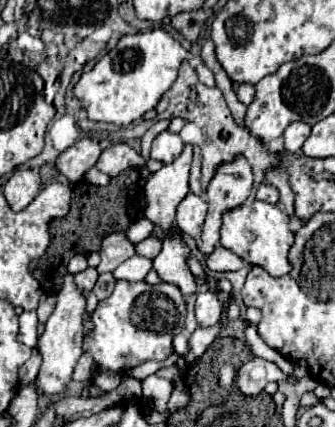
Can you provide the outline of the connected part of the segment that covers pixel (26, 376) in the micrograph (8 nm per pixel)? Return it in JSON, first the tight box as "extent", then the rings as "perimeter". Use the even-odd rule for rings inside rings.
{"extent":[19,347,41,385],"perimeter":[[[35,347],[35,349],[33,349],[33,355],[29,357],[29,361],[21,367],[21,373],[19,373],[21,385],[29,385],[29,383],[37,377],[39,367],[41,367],[41,355],[39,355],[39,351],[37,351],[37,347]]]}

